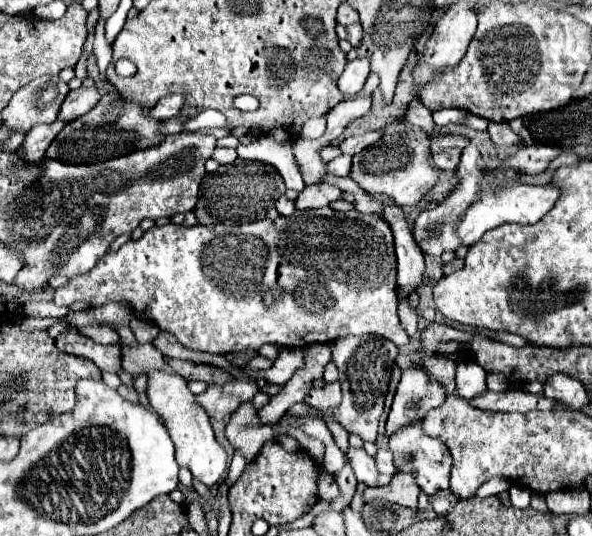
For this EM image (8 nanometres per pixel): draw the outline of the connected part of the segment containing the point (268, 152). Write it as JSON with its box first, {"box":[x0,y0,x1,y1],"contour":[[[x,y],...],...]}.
{"box":[236,139,305,191],"contour":[[[257,139],[251,145],[239,145],[236,148],[238,157],[249,159],[249,161],[261,161],[261,163],[271,163],[283,177],[287,189],[303,191],[305,183],[299,173],[299,167],[295,163],[295,155],[291,149],[291,143],[277,143],[269,139]]]}

